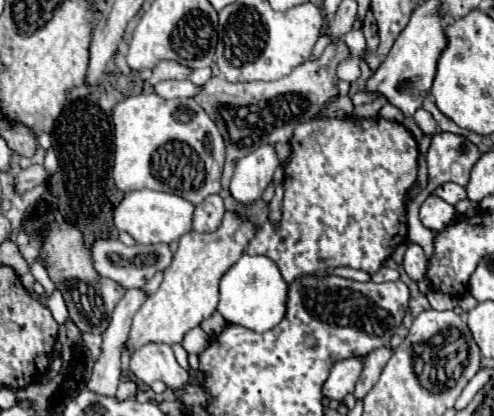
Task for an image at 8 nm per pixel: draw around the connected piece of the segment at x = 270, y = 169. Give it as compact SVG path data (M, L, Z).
M272 144L258 146L250 154L246 154L236 164L236 170L230 182L232 196L242 204L258 200L266 190L266 186L270 184L278 164L280 162Z

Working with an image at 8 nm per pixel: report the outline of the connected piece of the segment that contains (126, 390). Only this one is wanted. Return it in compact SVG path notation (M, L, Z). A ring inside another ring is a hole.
M122 378L122 382L118 384L118 392L116 392L116 396L118 396L120 400L126 400L128 396L134 396L136 392L138 392L136 382L130 380L130 378Z

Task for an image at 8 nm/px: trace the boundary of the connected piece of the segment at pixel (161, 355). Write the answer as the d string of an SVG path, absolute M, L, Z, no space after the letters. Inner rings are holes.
M148 342L134 350L130 356L130 370L144 384L162 380L170 390L176 390L188 382L188 372L176 362L168 344Z

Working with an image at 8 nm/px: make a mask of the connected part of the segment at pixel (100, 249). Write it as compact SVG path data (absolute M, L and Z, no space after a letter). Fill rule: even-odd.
M114 238L94 242L92 256L94 256L94 268L98 268L98 274L106 276L106 278L112 278L114 282L122 284L126 290L144 286L158 270L166 270L172 262L172 252L170 252L168 244L124 246L120 240L114 240Z

